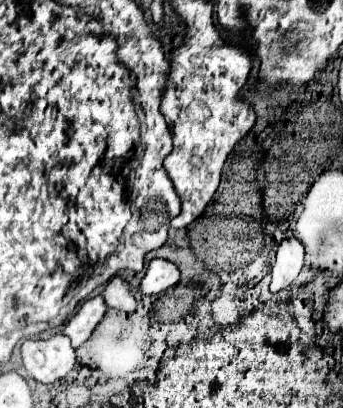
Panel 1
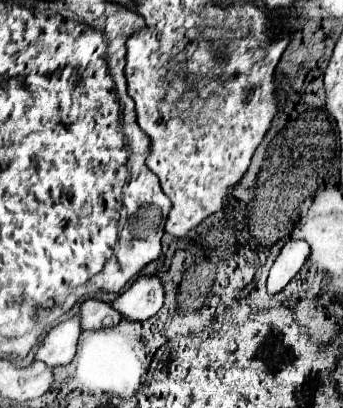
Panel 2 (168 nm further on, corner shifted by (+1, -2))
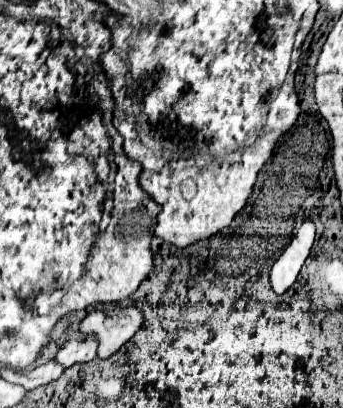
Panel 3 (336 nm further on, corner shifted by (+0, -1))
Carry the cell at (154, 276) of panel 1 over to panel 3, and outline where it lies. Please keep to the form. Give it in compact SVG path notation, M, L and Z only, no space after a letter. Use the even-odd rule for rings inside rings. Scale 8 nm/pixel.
M118 307L100 311L94 309L80 323L82 337L94 337L98 341L96 355L98 359L108 359L114 355L124 343L132 339L132 335L142 325L142 313L136 307Z

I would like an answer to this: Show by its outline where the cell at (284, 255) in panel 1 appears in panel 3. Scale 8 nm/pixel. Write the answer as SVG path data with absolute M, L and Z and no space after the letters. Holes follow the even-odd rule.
M308 219L300 225L300 229L292 237L290 245L284 249L284 253L278 257L278 261L272 265L270 281L272 281L274 293L282 295L296 283L296 277L314 245L314 237L316 237L314 223Z

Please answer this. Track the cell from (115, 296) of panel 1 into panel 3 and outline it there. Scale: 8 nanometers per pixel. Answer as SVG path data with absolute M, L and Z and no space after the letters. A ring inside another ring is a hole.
M74 327L68 329L68 341L66 345L58 351L56 355L56 363L62 365L64 369L76 365L76 363L88 363L92 361L94 355L94 343L82 343L82 335L80 331L76 331Z

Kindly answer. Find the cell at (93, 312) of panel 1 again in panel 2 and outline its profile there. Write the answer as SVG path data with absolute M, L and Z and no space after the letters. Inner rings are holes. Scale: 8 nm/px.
M73 316L57 324L45 336L41 348L35 354L35 360L43 360L53 368L61 364L69 364L75 358L79 336L81 336L81 316Z

